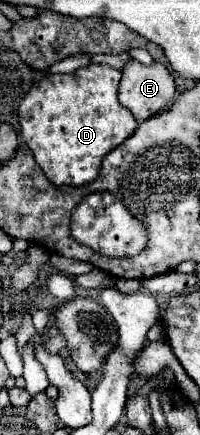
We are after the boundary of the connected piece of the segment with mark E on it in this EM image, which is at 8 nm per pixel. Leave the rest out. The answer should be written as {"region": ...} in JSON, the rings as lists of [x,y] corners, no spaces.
{"region":[[[137,60],[127,62],[127,66],[123,66],[123,78],[119,84],[119,102],[131,110],[131,114],[135,116],[137,122],[149,120],[151,116],[159,114],[161,110],[167,108],[167,104],[171,102],[171,98],[175,96],[177,88],[175,88],[175,78],[169,72],[169,68],[165,64],[153,62],[151,66],[143,66]]]}

